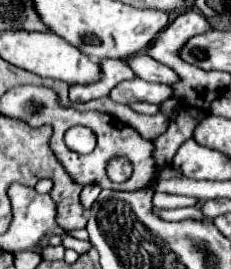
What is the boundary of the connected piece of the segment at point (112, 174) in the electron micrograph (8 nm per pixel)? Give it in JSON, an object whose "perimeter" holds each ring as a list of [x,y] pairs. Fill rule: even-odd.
{"perimeter":[[[114,157],[114,159],[110,159],[106,173],[112,181],[122,183],[132,175],[132,163],[126,157]]]}

